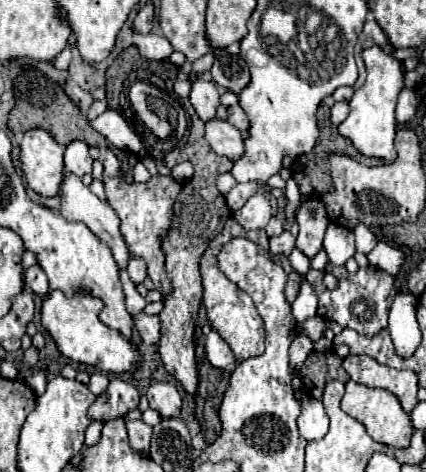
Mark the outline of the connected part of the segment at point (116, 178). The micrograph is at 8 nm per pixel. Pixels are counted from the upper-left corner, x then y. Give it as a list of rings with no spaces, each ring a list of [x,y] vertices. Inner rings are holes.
[[[90,147],[90,155],[92,155],[92,159],[102,161],[102,165],[104,165],[106,201],[120,217],[120,233],[128,245],[130,255],[144,259],[148,277],[154,281],[154,287],[166,297],[172,291],[172,287],[170,287],[170,281],[164,271],[162,235],[170,229],[172,205],[174,205],[174,197],[180,193],[180,183],[176,183],[172,177],[162,177],[162,175],[156,175],[146,183],[126,183],[122,179],[120,163],[108,147]]]

